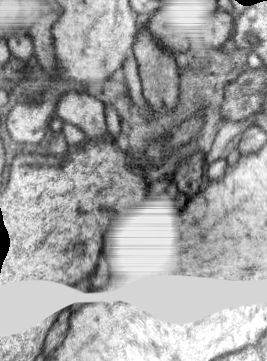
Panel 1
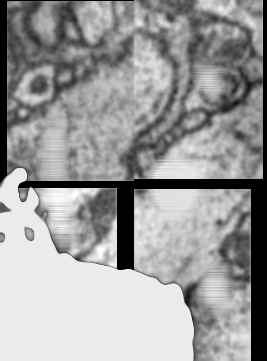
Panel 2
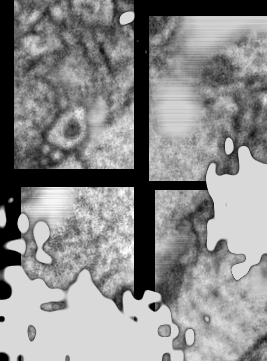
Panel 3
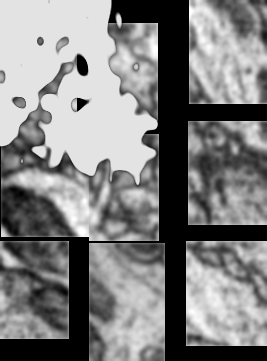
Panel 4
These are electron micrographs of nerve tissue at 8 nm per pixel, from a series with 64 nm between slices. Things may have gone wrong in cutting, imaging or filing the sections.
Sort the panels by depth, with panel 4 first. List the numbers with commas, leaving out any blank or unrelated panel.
4, 1, 2, 3

